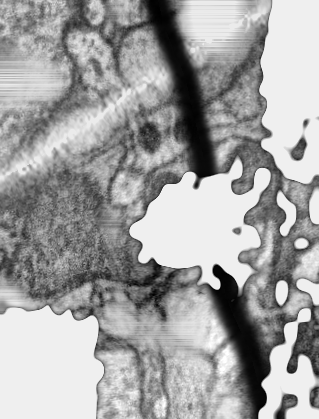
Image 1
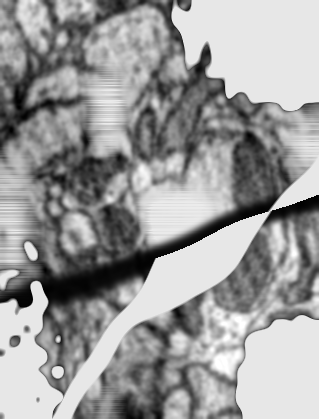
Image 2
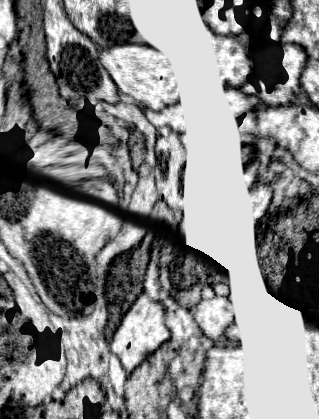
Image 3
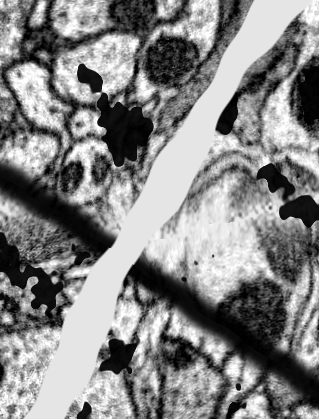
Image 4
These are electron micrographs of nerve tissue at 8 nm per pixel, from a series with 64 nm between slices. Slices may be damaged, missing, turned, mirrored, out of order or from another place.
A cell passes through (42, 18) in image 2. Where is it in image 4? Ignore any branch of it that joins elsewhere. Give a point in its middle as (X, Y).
(30, 83)

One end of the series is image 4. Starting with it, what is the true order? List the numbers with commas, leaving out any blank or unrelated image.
4, 3, 1, 2

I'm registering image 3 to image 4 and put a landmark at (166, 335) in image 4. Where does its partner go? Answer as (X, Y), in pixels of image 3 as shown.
(166, 337)

